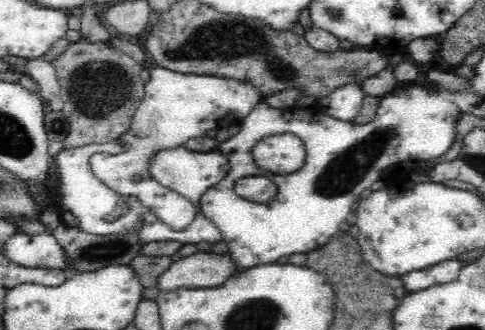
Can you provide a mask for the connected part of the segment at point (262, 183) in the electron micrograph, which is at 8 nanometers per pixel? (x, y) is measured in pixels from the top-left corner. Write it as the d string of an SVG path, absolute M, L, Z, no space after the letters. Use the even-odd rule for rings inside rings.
M250 176L239 179L235 185L240 202L267 205L278 194L278 187L273 181L262 176Z

